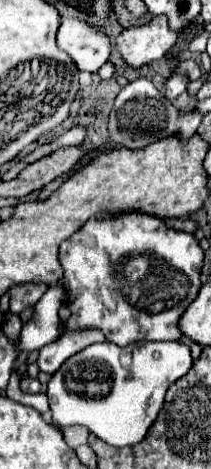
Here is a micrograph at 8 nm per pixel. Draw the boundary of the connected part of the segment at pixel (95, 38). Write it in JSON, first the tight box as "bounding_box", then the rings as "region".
{"bounding_box":[56,18,110,72],"region":[[[64,18],[58,28],[56,44],[60,50],[64,50],[78,70],[96,72],[110,56],[110,42],[106,34],[88,22]]]}

